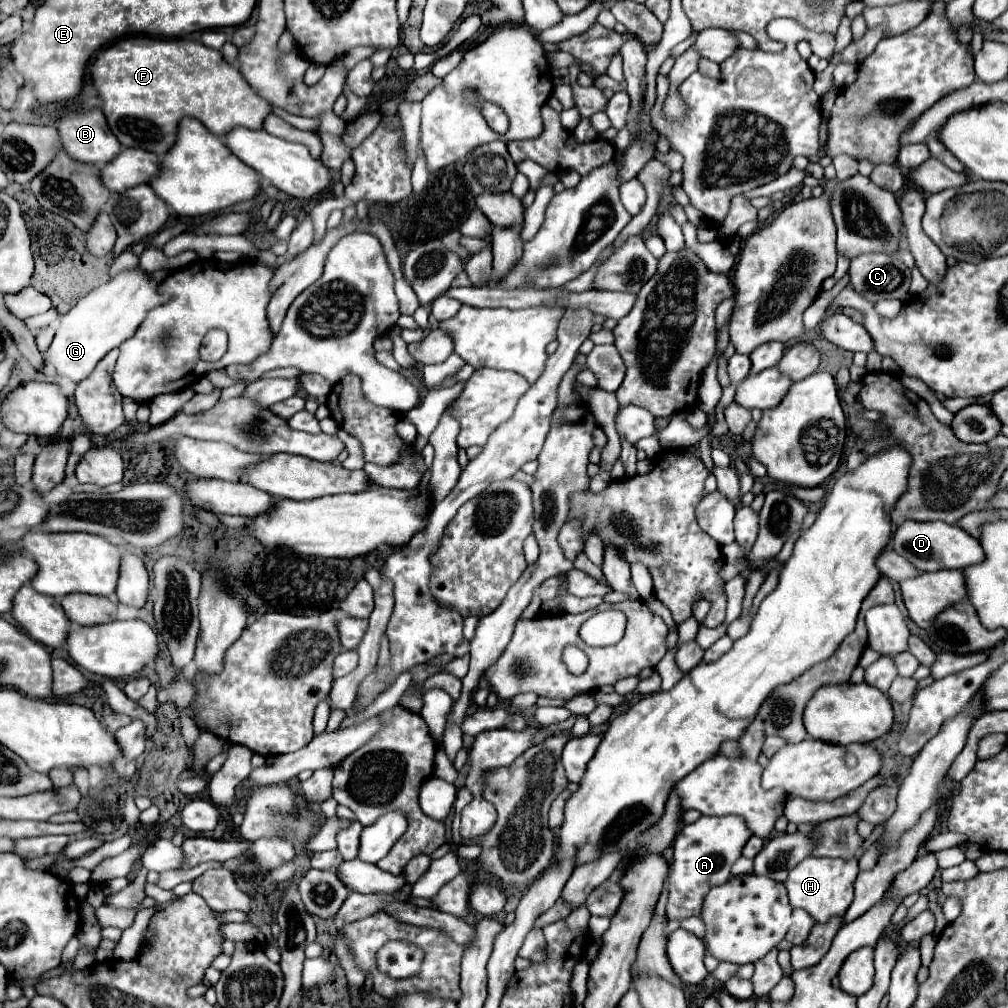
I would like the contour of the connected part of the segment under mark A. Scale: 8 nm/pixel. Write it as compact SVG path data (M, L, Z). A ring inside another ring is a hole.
M699 817L691 825L683 825L673 843L673 869L669 875L669 899L667 919L685 919L699 915L707 889L725 883L731 877L731 865L741 855L743 845L751 837L751 829L743 817Z

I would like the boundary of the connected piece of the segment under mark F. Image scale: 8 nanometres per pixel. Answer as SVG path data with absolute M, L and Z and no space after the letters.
M121 37L95 55L89 73L119 143L147 149L159 157L173 145L181 117L195 117L207 129L225 135L237 125L261 129L263 119L271 113L271 105L251 89L239 69L229 65L219 51L191 39Z

